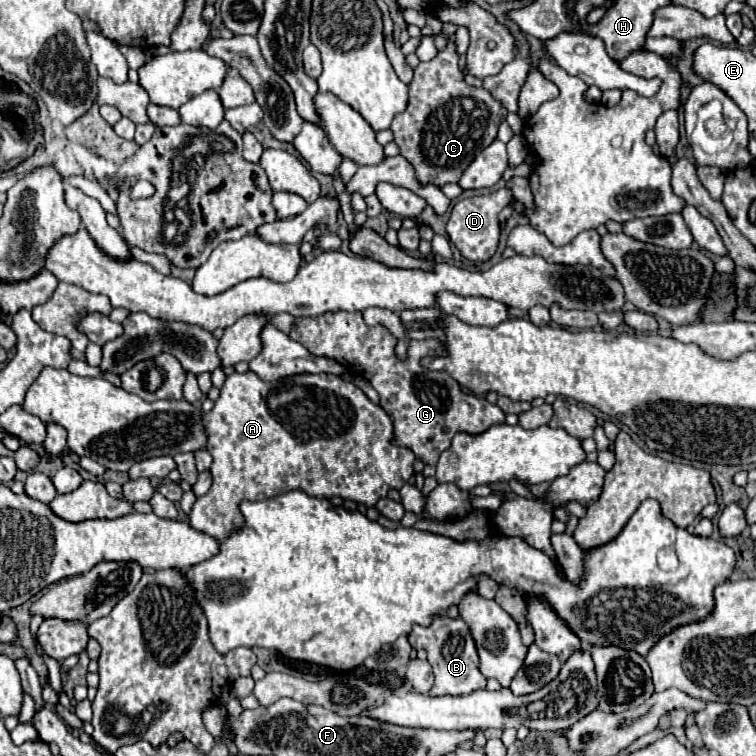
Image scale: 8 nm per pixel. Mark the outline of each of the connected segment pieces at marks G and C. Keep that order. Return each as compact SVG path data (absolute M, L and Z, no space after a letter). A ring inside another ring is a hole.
M326 312L320 314L316 318L298 318L296 320L296 328L290 332L290 338L302 342L314 356L326 356L332 358L336 362L340 362L346 370L350 370L352 374L358 374L362 378L366 378L374 390L380 396L380 406L386 410L386 414L390 416L392 424L394 424L394 438L392 444L396 446L404 446L410 448L418 460L422 460L424 464L436 466L442 450L450 448L450 440L458 430L466 430L472 434L478 434L494 424L502 424L504 422L504 412L494 406L488 404L486 398L468 394L460 388L460 384L450 378L446 372L436 372L436 370L424 370L420 360L424 358L432 358L432 356L446 356L448 350L444 346L444 342L436 340L436 338L426 338L426 340L410 340L408 342L408 352L406 358L400 360L394 352L398 340L384 328L384 326L368 326L362 318L360 312Z
M448 40L446 48L440 50L434 60L420 62L418 68L414 70L414 80L410 82L408 106L402 114L396 114L392 122L394 142L400 146L400 154L406 156L418 170L418 180L440 188L446 182L456 182L462 176L462 170L476 158L476 154L480 154L486 146L490 146L490 142L494 142L498 126L502 118L506 118L508 114L504 104L498 102L488 90L466 84L458 62L460 58L454 40Z

